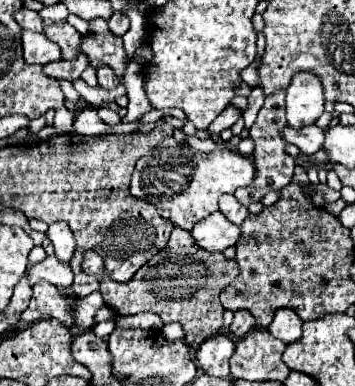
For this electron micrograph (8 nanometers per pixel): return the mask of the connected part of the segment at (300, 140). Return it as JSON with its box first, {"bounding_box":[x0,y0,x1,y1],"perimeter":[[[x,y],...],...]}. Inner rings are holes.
{"bounding_box":[282,124,324,156],"perimeter":[[[310,124],[308,128],[300,128],[300,130],[284,128],[282,136],[288,144],[296,144],[308,156],[322,150],[322,144],[324,144],[324,130],[318,128],[316,124]]]}

